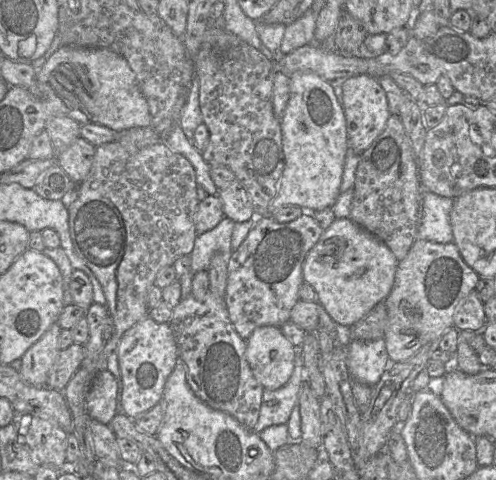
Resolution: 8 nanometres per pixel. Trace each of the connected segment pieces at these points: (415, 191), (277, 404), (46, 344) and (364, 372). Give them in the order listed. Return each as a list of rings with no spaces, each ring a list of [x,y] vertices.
[[[391,114],[383,132],[359,156],[350,218],[383,241],[401,261],[416,240],[422,187],[418,161],[400,117]]]
[[[294,345],[294,351],[294,369],[287,383],[277,390],[264,389],[259,418],[252,429],[255,433],[260,433],[273,425],[286,424],[298,402],[301,386],[305,382],[305,369],[301,357],[302,346]]]
[[[58,321],[53,323],[22,356],[20,374],[28,384],[46,387],[49,371],[61,351],[58,346],[61,330]]]
[[[384,339],[374,341],[352,340],[347,347],[347,367],[350,377],[374,387],[390,360]]]

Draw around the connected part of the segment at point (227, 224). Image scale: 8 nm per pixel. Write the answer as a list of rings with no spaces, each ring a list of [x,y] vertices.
[[[224,216],[220,223],[210,231],[197,235],[194,248],[190,254],[190,271],[179,277],[181,284],[181,297],[192,295],[192,281],[195,274],[207,270],[213,256],[221,253],[223,257],[230,260],[234,252],[232,246],[232,235],[235,222]]]

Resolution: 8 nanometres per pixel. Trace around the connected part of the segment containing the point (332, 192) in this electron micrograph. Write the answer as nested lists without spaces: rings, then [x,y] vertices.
[[[295,72],[290,75],[290,98],[281,118],[281,130],[285,168],[278,193],[269,204],[267,214],[273,214],[288,205],[299,206],[306,211],[333,207],[340,195],[348,136],[344,108],[339,104],[331,84],[312,72]]]

